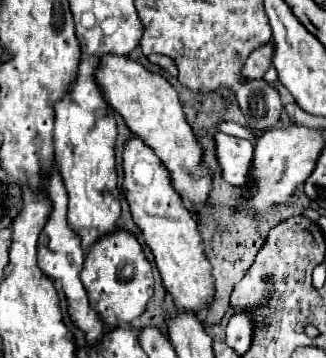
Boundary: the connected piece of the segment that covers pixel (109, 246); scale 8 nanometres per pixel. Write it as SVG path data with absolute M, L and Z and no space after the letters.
M124 230L108 234L92 246L92 250L84 260L80 280L88 292L92 308L96 310L106 328L126 326L132 324L136 318L140 318L154 290L152 266L146 260L138 240Z

